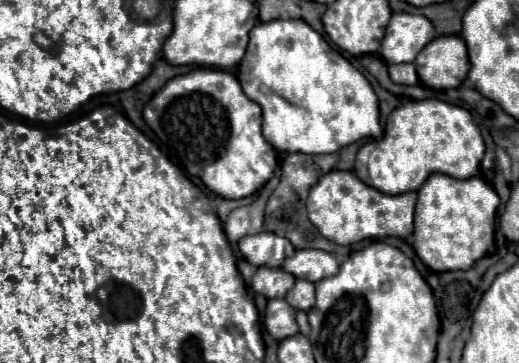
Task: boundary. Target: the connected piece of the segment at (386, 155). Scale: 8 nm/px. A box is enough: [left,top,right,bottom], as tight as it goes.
[353,98,485,196]

